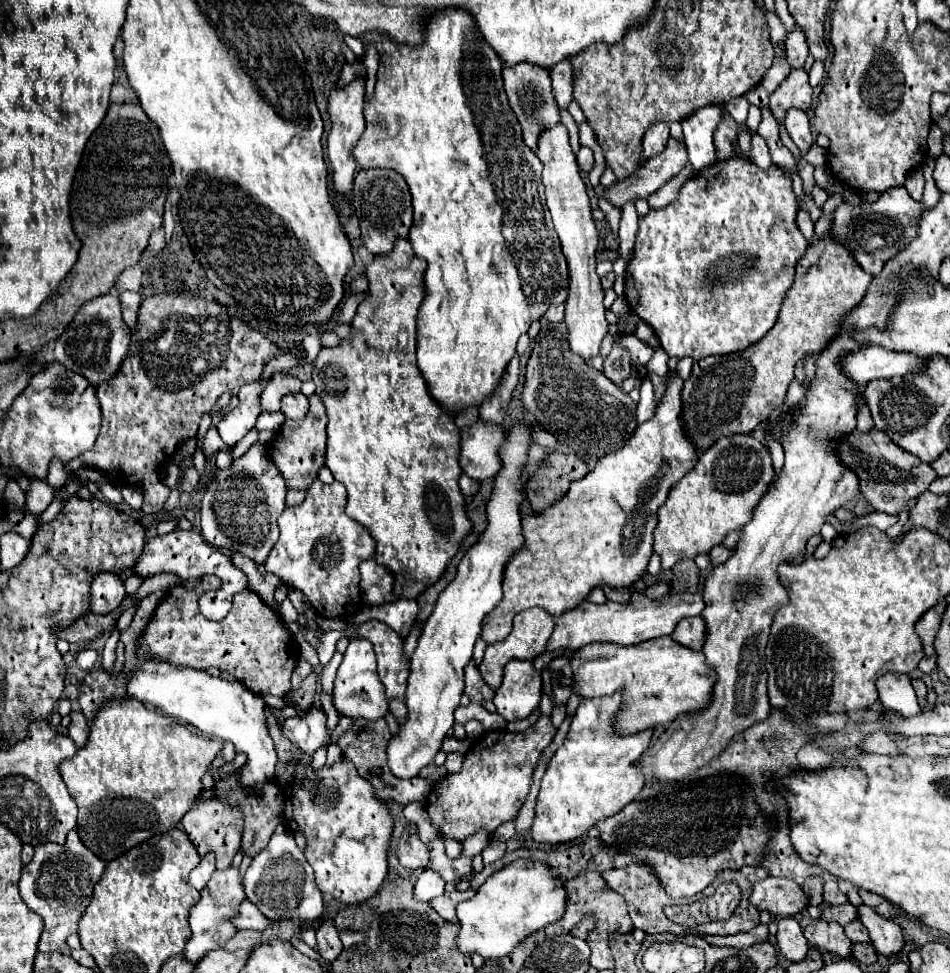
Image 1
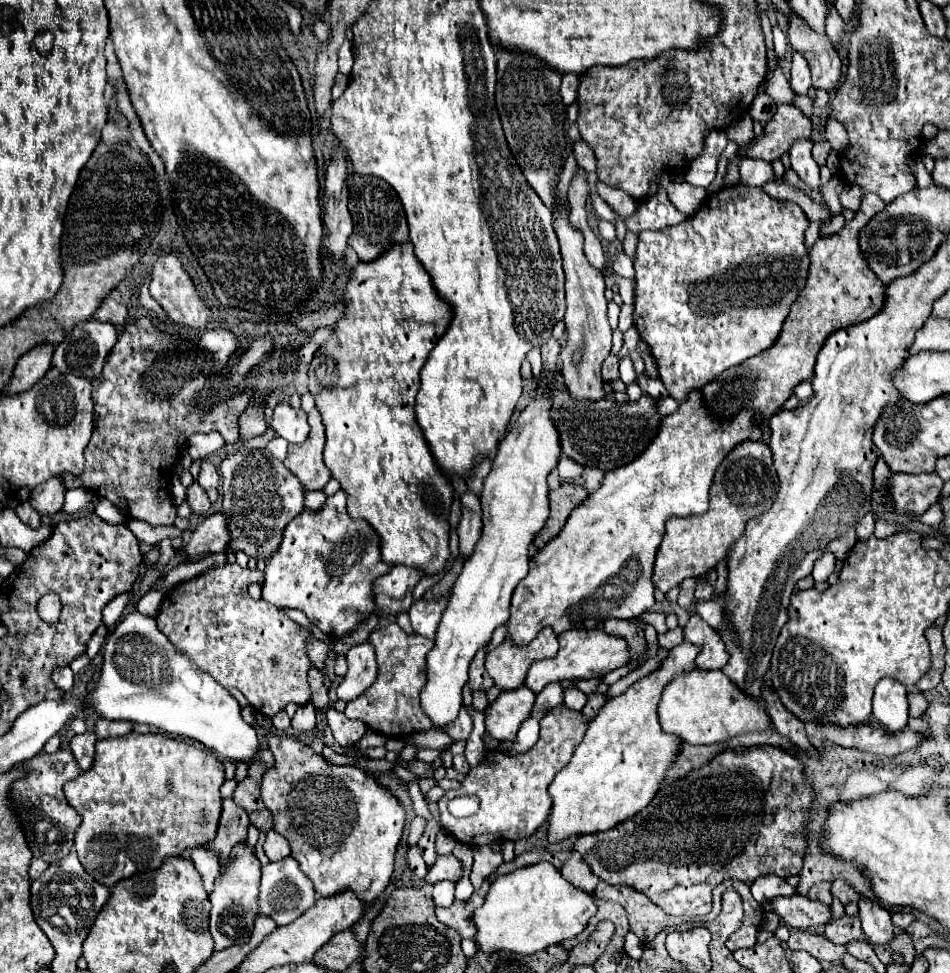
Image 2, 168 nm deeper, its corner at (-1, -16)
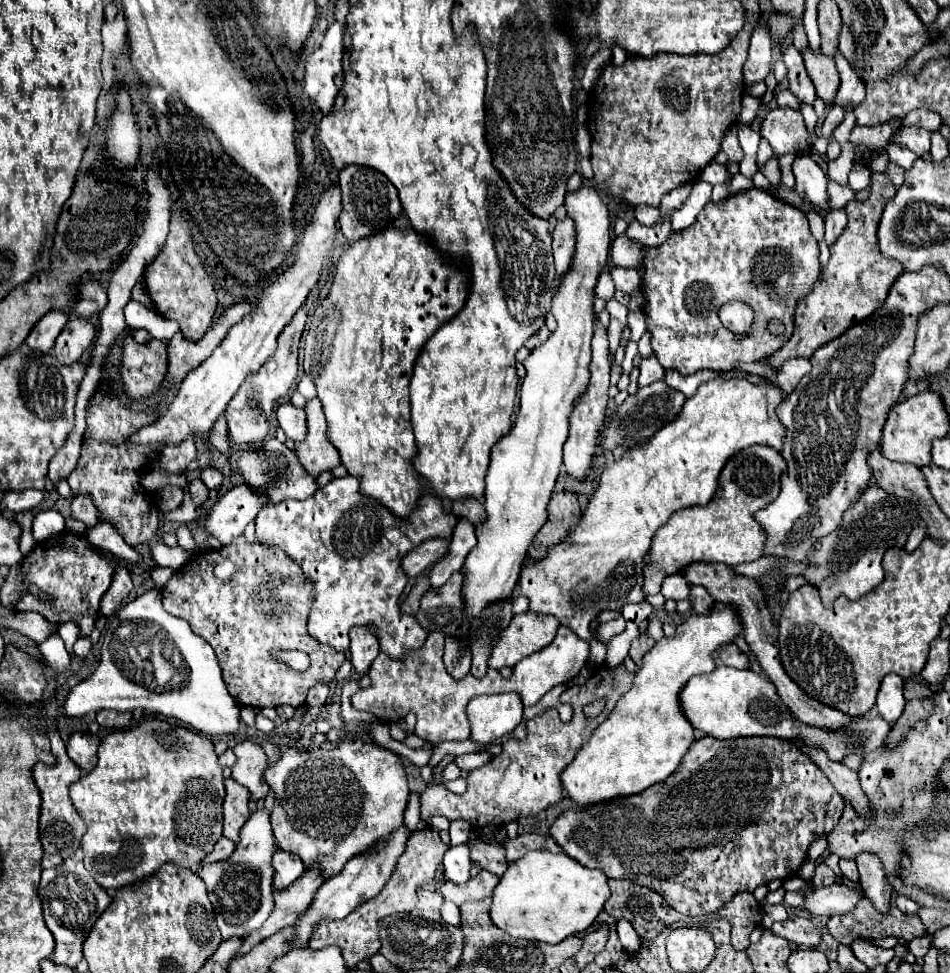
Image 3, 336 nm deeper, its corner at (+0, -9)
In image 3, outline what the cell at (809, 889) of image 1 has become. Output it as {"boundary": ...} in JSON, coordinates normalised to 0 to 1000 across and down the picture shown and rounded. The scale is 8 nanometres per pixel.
{"boundary":[[[867,887],[859,891],[859,897],[855,901],[855,910],[857,912],[872,912],[872,910],[878,910],[878,897],[876,893],[872,893]]]}

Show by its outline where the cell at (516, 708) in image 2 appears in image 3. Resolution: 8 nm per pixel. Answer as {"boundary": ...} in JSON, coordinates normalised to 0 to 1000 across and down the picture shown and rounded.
{"boundary":[[[526,712],[499,716],[493,723],[493,739],[497,745],[495,760],[503,764],[522,762],[549,741],[552,725],[545,712]]]}

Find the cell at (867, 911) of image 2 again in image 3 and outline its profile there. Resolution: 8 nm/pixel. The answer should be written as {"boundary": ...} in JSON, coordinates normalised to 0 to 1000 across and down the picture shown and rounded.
{"boundary":[[[905,877],[901,881],[903,895],[905,895],[905,910],[909,914],[909,922],[918,926],[918,932],[926,938],[935,938],[937,934],[937,922],[939,922],[939,912],[931,903],[931,893],[922,881],[916,877]]]}

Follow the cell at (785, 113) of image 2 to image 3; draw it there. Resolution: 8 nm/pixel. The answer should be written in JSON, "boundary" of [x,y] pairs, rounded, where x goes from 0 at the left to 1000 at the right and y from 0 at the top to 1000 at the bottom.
{"boundary":[[[834,110],[813,112],[800,131],[800,139],[811,147],[817,159],[851,159],[855,155],[848,126],[842,114]]]}

